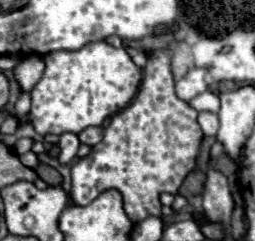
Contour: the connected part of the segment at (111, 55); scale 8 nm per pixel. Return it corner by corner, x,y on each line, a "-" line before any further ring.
94,41
90,45
84,45
78,51
48,53
44,61
46,61
46,71
38,81
38,85
30,91
32,95
30,123
40,135
46,133
62,135
66,131
80,133
90,125
102,125
106,117
112,117
114,113
118,113
118,109
124,109
134,99
134,93
138,91
140,85
140,67
136,67
136,63
130,59
128,53
124,53
122,47
116,49
104,41

